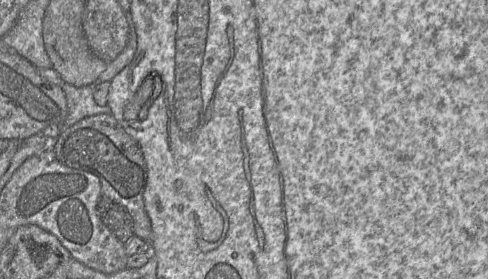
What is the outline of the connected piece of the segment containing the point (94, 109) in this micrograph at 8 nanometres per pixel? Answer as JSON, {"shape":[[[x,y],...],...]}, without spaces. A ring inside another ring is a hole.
{"shape":[[[64,84],[61,89],[67,100],[68,114],[61,125],[52,128],[61,128],[62,130],[64,127],[73,125],[86,117],[111,113],[108,105],[101,106],[95,102],[91,86],[75,87]]]}

